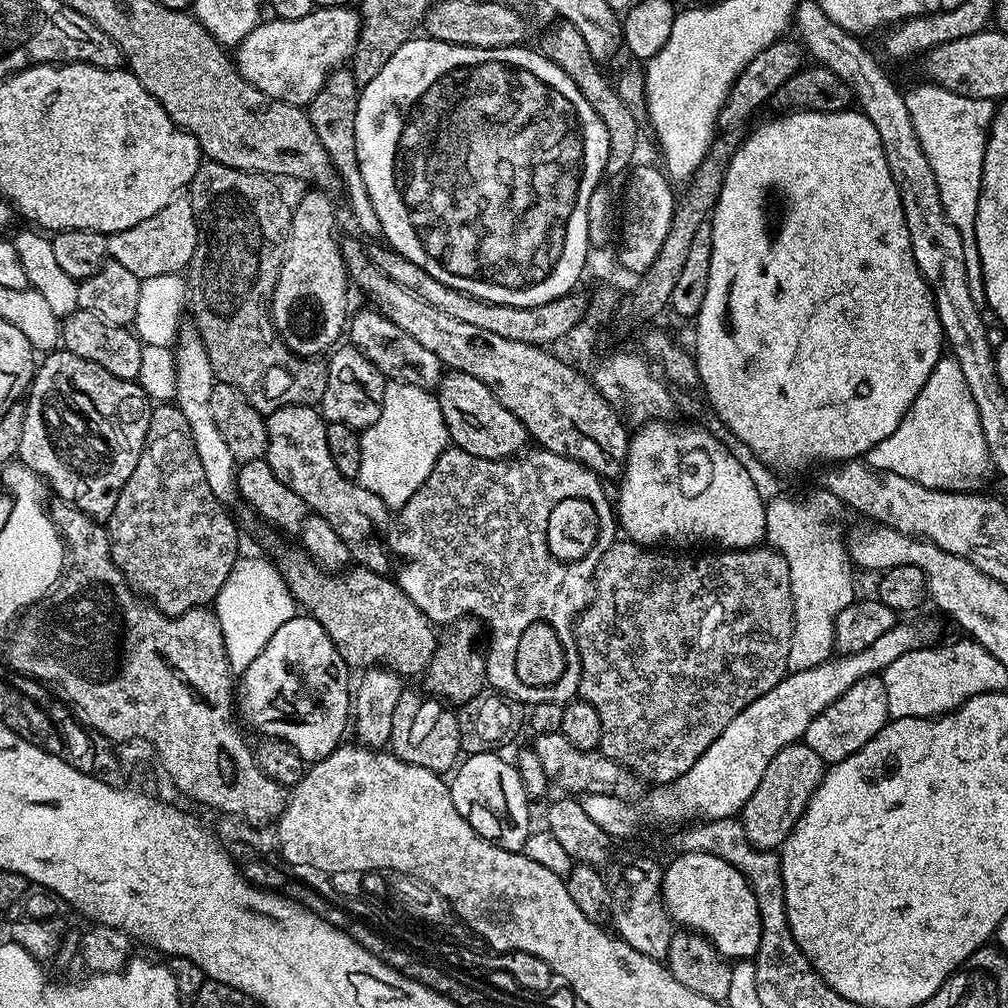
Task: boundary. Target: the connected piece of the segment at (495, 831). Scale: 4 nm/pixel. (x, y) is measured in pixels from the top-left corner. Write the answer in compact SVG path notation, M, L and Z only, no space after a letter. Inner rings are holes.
M499 751L465 755L451 777L450 787L458 814L462 814L462 818L466 818L470 826L474 826L478 835L494 846L502 846L502 850L519 852L530 831L530 801L522 786L522 778L518 778L515 763L508 761L507 764L500 755Z

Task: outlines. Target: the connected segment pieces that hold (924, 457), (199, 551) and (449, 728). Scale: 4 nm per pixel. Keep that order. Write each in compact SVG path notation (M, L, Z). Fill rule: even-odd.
M942 358L930 370L926 384L914 398L910 410L902 418L898 430L890 434L890 438L882 438L878 446L868 452L866 463L870 468L885 468L894 474L902 474L902 478L910 478L927 488L955 489L963 480L972 480L990 468L986 438L983 437L982 423L979 421L978 408L972 400L970 387L962 369L953 358Z
M160 402L153 407L142 454L135 457L134 463L126 476L126 486L122 486L118 502L114 502L112 515L106 521L113 562L133 592L168 616L180 616L191 608L211 605L241 555L240 536L236 533L238 524L232 516L228 517L229 509L214 498L206 483L190 426L175 403Z
M405 690L398 698L398 706L394 706L394 726L390 726L388 739L390 751L402 762L422 766L431 772L451 773L462 756L456 712L439 699L420 692Z

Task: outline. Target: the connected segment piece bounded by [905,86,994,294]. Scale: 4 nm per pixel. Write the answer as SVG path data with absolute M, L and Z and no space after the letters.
M939 86L916 88L905 95L906 109L914 124L918 142L937 179L938 194L945 208L946 218L958 230L965 250L969 288L979 293L982 288L980 259L976 245L976 215L982 182L982 162L992 127L994 104L991 100L975 100L962 94L952 94Z

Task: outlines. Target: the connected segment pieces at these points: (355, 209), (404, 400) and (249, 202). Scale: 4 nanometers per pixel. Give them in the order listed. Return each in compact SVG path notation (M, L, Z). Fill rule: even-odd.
M341 66L334 69L326 78L322 90L318 90L306 111L314 126L314 134L318 134L318 142L326 146L326 154L330 154L330 162L336 171L339 187L344 187L344 196L348 199L348 212L352 220L368 236L381 235L378 222L378 210L370 202L370 190L366 190L366 181L362 178L362 170L358 166L358 146L354 138L354 118L358 114L358 98L360 88L352 76L352 69Z
M397 380L385 383L382 414L378 414L374 426L363 429L360 437L362 466L358 482L370 494L378 494L390 510L399 510L426 482L434 462L438 462L449 444L442 410L429 389Z
M208 160L201 163L200 168L194 174L190 185L190 195L192 198L192 209L196 219L196 249L192 255L192 263L186 269L186 292L190 297L190 310L192 306L192 316L194 326L200 331L202 342L206 346L206 354L210 358L212 372L221 384L229 384L239 390L241 394L254 406L265 414L278 410L282 406L291 404L306 404L309 406L319 405L322 394L326 394L326 378L328 377L328 365L323 359L299 356L297 352L291 352L280 339L276 328L272 325L272 295L274 286L278 282L280 267L284 261L284 250L288 246L288 231L292 221L292 208L284 201L282 193L276 189L275 179L263 176L261 172L247 172L238 170L234 166L219 164L217 160Z

